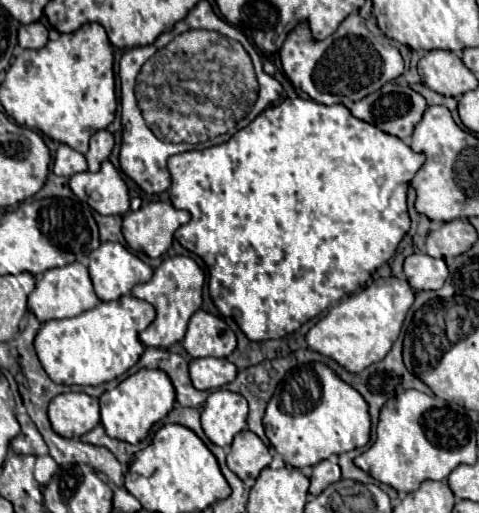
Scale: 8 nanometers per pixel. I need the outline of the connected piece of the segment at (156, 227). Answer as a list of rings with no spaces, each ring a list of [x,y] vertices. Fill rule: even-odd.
[[[147,203],[139,211],[123,215],[123,237],[133,251],[161,257],[171,247],[177,227],[189,219],[187,211],[175,209],[171,203]]]

